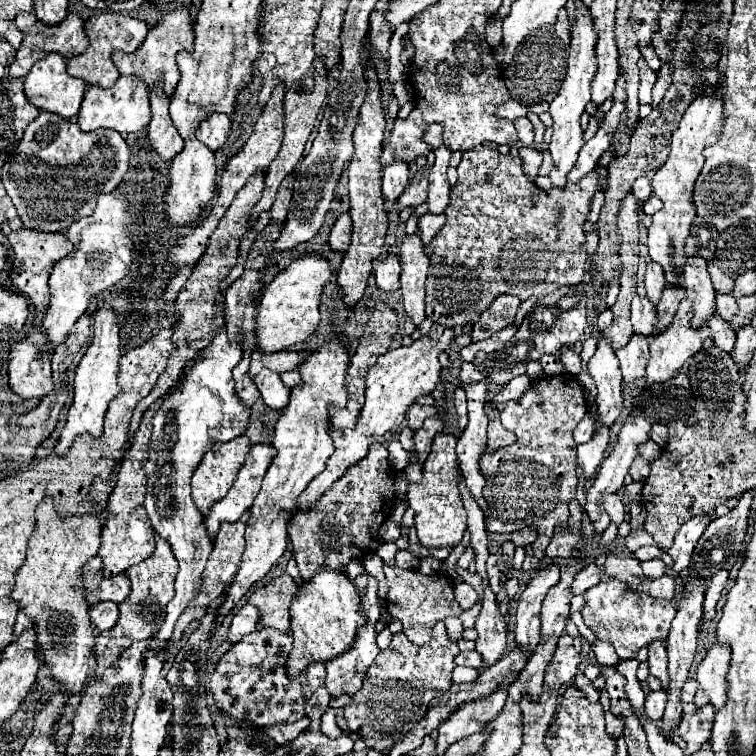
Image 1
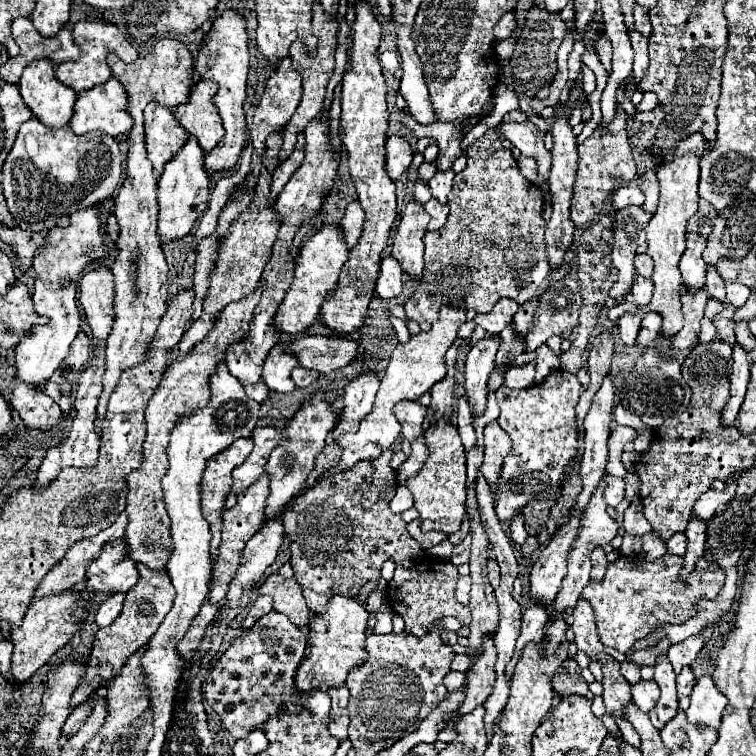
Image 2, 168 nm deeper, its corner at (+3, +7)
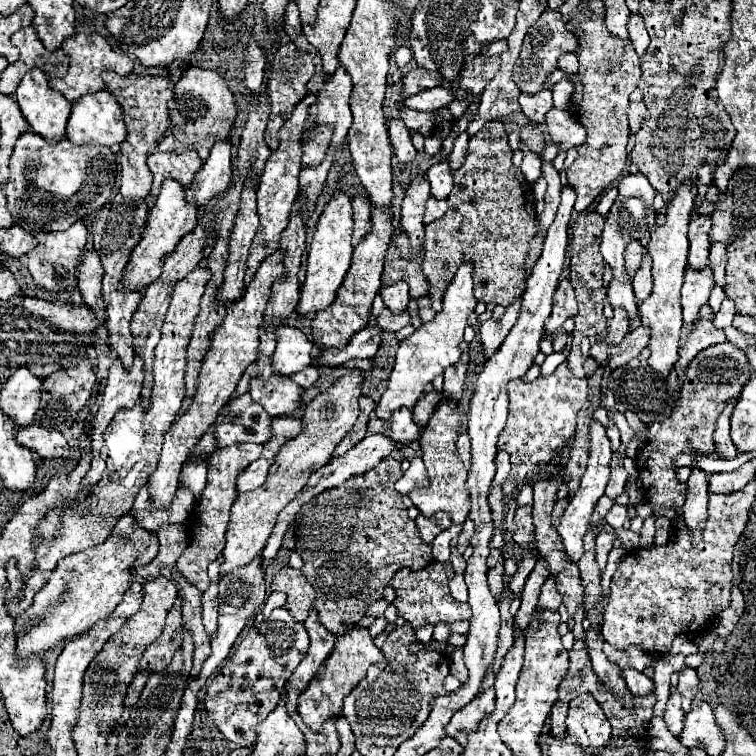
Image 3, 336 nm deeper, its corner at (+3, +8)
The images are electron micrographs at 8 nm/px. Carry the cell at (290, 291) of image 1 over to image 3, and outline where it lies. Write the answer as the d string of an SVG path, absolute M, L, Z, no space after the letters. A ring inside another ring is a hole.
M334 192L330 202L326 204L322 216L318 218L316 232L312 238L312 250L308 252L308 270L306 270L306 282L302 286L300 302L296 306L298 314L310 314L328 308L336 292L350 268L352 260L352 200L344 192Z

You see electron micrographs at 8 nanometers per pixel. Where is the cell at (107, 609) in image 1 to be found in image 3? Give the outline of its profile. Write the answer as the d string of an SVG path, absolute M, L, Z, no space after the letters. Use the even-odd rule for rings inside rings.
M134 582L132 588L130 588L130 590L126 592L126 596L122 598L122 602L116 606L116 610L114 610L112 616L116 616L116 618L120 618L120 616L124 616L124 618L134 616L134 614L138 612L138 608L140 608L142 596L144 596L142 584L140 584L140 582Z

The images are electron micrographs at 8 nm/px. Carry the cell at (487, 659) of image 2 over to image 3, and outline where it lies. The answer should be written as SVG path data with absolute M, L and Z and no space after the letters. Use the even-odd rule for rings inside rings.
M488 688L484 694L476 696L466 708L456 712L446 726L446 736L456 738L458 732L472 732L478 724L494 710L494 688Z

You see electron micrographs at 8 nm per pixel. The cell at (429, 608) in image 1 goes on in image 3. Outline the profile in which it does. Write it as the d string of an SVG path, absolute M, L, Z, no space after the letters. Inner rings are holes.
M432 562L422 570L410 570L410 568L400 568L396 576L392 578L392 586L396 592L394 606L398 616L402 616L412 628L422 628L426 624L438 624L438 622L458 622L458 620L470 620L470 604L456 602L450 596L448 582L452 580L454 570L450 562Z

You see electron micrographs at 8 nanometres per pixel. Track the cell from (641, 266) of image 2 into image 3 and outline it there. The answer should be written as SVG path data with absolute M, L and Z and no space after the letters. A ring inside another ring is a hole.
M632 240L624 252L624 266L626 266L628 276L634 276L634 272L640 268L640 264L642 264L642 246L638 240Z

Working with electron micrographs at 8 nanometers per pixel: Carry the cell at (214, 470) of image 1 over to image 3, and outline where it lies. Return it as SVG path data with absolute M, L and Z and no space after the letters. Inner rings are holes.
M232 444L230 448L218 448L210 458L208 458L208 484L202 492L202 498L194 504L194 514L188 516L188 548L184 554L178 558L176 568L194 584L200 592L206 592L210 578L206 574L206 568L212 560L216 560L222 550L224 550L224 534L230 518L230 508L234 500L238 498L236 492L236 478L254 462L258 460L262 452L262 446L258 444Z

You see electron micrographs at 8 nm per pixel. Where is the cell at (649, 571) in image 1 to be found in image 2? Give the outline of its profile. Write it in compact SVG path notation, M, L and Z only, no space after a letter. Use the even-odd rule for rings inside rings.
M646 533L642 537L642 557L646 561L656 561L664 553L666 553L666 543L660 537L656 537L654 533Z

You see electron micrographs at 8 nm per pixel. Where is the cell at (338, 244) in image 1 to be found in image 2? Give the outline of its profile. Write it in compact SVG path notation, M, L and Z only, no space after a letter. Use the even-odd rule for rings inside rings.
M358 201L350 203L344 211L344 217L340 221L340 227L344 231L344 241L346 245L352 249L356 245L356 241L360 239L360 233L362 233L362 223L364 223L364 211L360 207Z

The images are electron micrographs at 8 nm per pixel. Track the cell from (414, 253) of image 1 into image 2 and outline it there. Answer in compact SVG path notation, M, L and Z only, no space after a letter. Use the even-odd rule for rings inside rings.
M410 201L402 213L402 219L396 227L396 237L394 237L394 243L392 243L392 257L400 263L402 271L410 277L410 279L420 279L422 277L422 269L424 269L424 243L422 243L422 237L426 233L426 227L428 227L428 221L430 221L430 215L426 215L424 207L416 201Z

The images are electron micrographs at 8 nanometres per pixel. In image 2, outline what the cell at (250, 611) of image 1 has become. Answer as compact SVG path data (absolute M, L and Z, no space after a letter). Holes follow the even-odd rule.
M266 595L256 597L256 601L252 603L248 615L242 619L242 627L244 627L244 629L250 629L262 615L266 615L266 613L270 613L270 611L272 611L272 599L266 597Z

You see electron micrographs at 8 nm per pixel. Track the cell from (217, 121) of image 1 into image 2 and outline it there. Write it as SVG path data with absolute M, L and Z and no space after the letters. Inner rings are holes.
M200 80L192 87L190 101L174 109L178 123L198 139L204 151L212 151L224 137L218 109L212 103L212 95L217 92L217 88L217 83L212 80Z

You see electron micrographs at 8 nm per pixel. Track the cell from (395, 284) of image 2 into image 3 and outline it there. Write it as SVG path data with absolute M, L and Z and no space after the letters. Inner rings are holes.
M396 282L390 288L382 288L380 296L382 296L386 308L390 312L394 312L394 314L406 312L408 302L410 302L410 292L408 292L408 284L406 282Z

